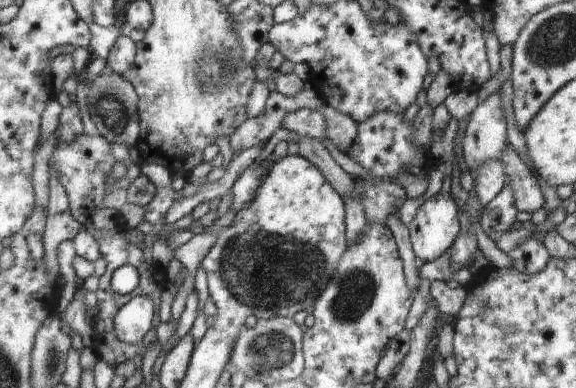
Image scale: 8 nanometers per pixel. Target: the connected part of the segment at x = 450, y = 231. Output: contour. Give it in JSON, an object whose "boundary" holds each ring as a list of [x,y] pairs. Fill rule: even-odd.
{"boundary":[[[438,193],[425,200],[408,225],[413,253],[424,262],[433,261],[451,247],[459,235],[462,213],[450,194]]]}

